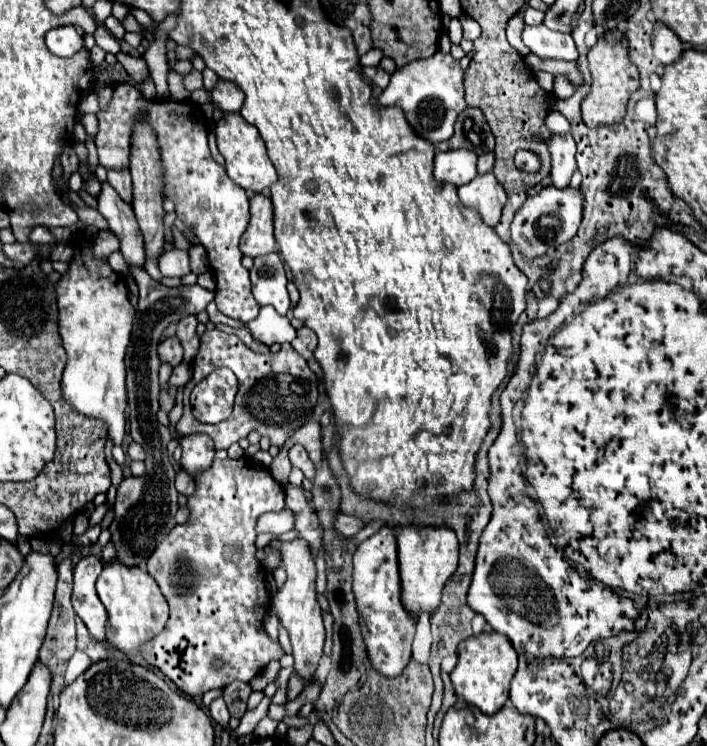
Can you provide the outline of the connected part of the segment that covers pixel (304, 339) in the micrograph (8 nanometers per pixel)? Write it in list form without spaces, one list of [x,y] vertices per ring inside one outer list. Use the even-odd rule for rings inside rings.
[[[300,327],[298,331],[296,331],[296,339],[290,343],[304,359],[312,359],[312,353],[314,353],[314,349],[316,349],[316,345],[318,345],[318,337],[316,337],[316,333],[312,331],[312,329],[308,329],[308,327]]]

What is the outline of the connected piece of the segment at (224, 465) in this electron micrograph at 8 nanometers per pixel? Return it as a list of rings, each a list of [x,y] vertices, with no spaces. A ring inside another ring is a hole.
[[[252,457],[214,461],[208,471],[196,475],[196,495],[188,497],[190,519],[184,525],[176,525],[164,543],[148,559],[148,573],[158,581],[162,595],[170,605],[170,619],[160,635],[140,647],[142,657],[158,667],[180,691],[190,697],[202,697],[210,689],[222,689],[232,681],[248,683],[254,675],[264,671],[270,659],[284,655],[282,647],[274,643],[264,627],[262,617],[270,605],[270,593],[266,589],[266,575],[256,561],[256,519],[266,511],[284,509],[284,487],[274,481]],[[212,657],[224,657],[224,669],[212,669]]]

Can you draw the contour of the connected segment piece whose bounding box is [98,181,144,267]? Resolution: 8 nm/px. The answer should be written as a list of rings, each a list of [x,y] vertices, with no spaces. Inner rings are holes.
[[[102,181],[102,191],[98,195],[98,211],[108,221],[108,227],[120,237],[120,253],[130,265],[144,265],[144,241],[140,239],[140,229],[134,219],[132,205],[124,203],[116,195],[108,181]]]

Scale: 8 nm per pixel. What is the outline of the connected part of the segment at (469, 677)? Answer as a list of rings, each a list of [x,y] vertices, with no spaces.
[[[492,631],[474,635],[460,643],[458,663],[452,669],[450,679],[458,697],[462,697],[466,703],[476,705],[480,711],[492,715],[504,707],[516,667],[518,667],[518,654],[514,651],[512,643],[508,641],[508,637]]]

